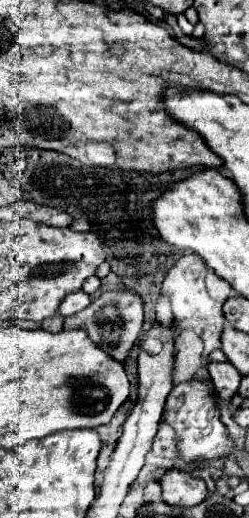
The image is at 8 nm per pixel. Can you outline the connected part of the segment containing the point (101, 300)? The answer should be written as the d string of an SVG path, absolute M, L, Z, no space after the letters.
M103 291L83 313L65 317L63 329L65 331L71 331L71 329L87 331L91 341L95 341L109 357L113 357L119 363L125 363L125 359L129 357L141 333L141 325L143 325L143 303L133 291Z

